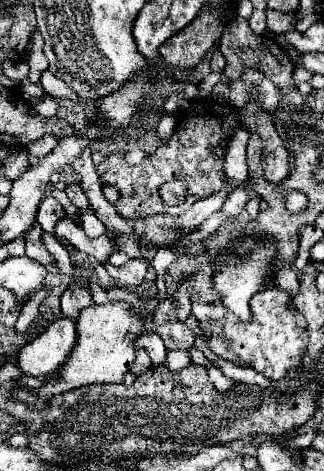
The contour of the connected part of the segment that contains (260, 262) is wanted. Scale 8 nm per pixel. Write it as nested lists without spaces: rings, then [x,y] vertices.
[[[244,235],[236,241],[230,241],[224,249],[214,251],[208,259],[212,267],[212,287],[220,293],[222,305],[232,311],[244,323],[250,323],[250,299],[264,289],[276,287],[274,275],[274,261],[278,253],[278,239],[268,235]]]

